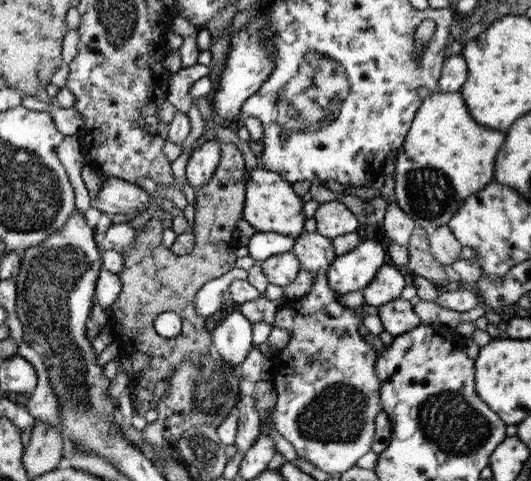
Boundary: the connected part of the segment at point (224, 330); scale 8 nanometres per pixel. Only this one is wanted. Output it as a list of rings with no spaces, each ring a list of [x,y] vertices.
[[[236,309],[211,332],[212,348],[231,367],[241,365],[253,348],[252,323]]]

